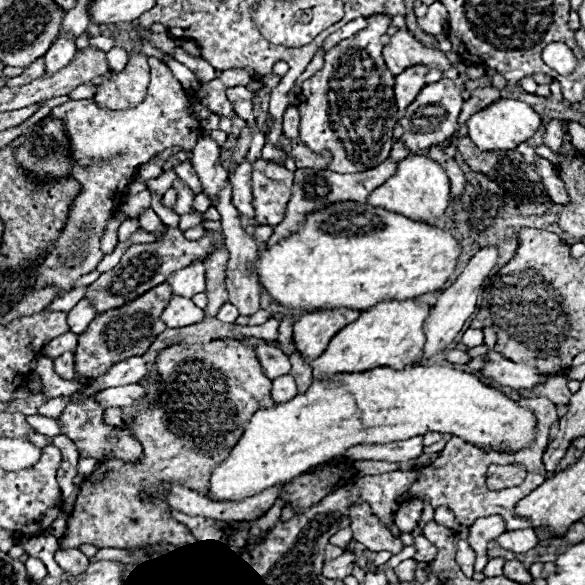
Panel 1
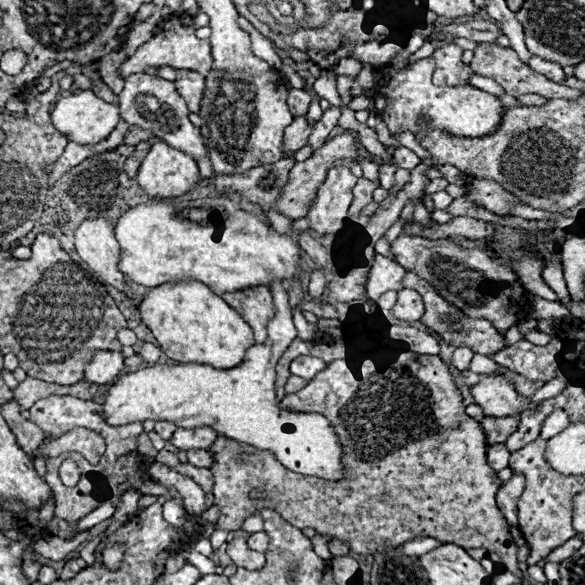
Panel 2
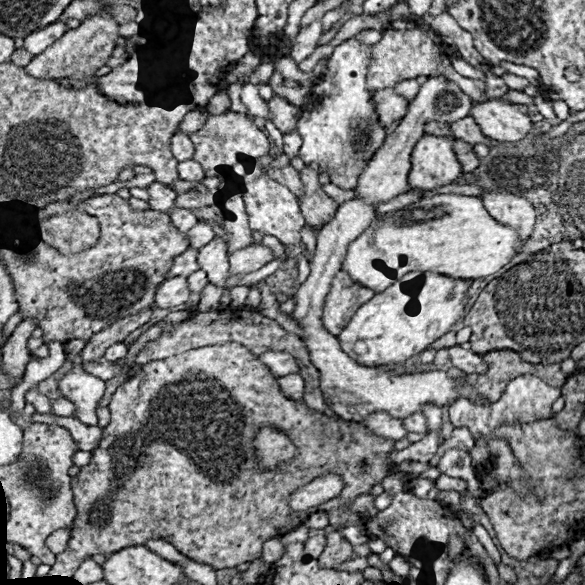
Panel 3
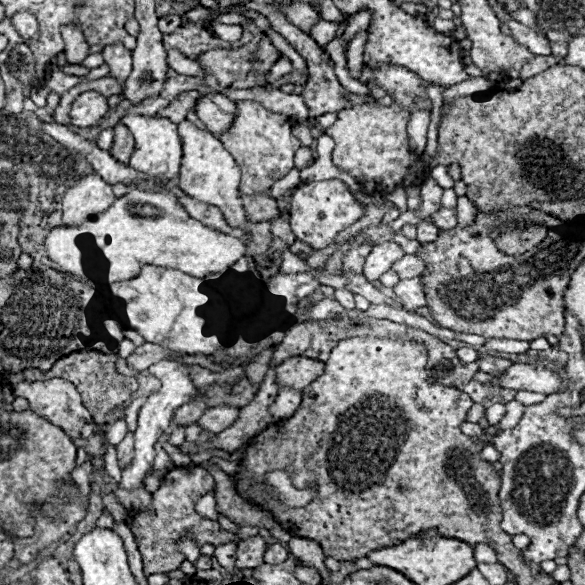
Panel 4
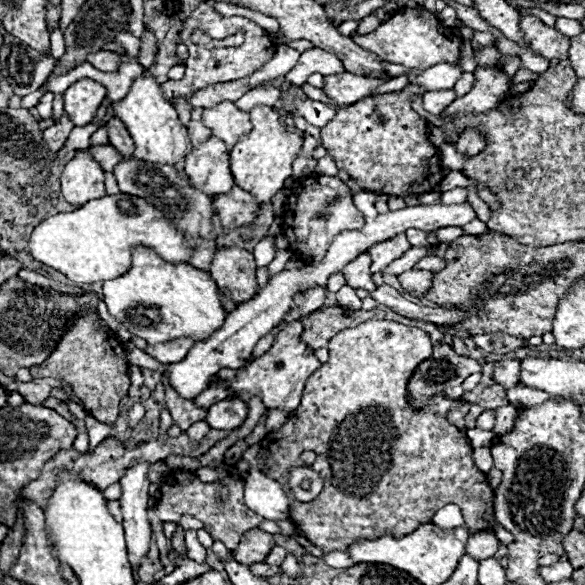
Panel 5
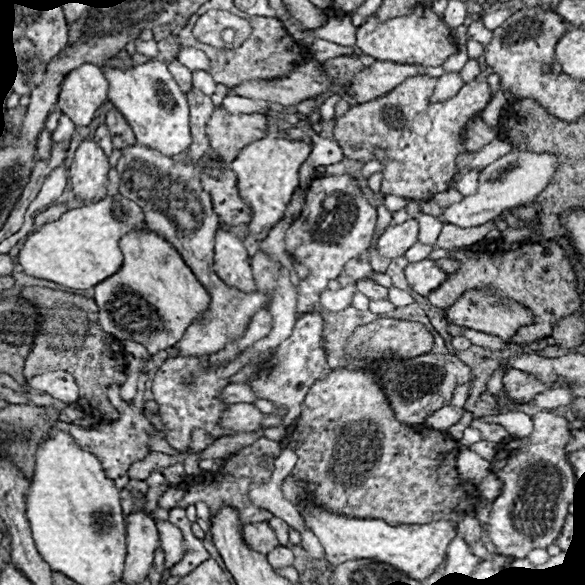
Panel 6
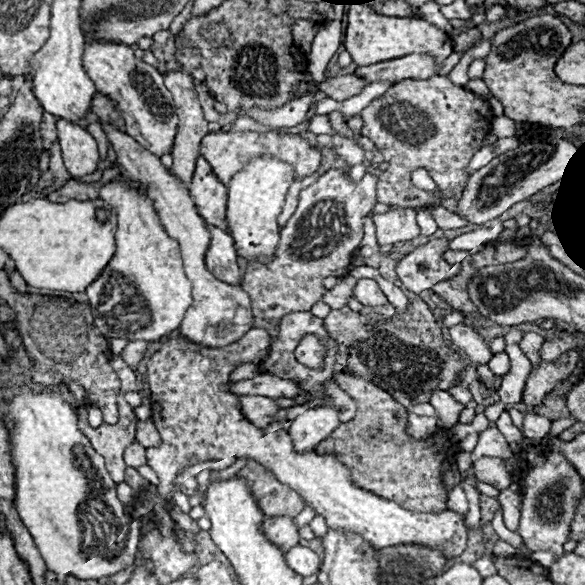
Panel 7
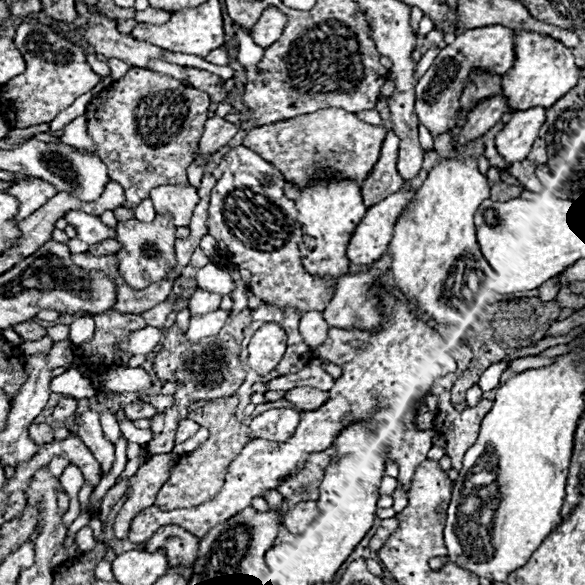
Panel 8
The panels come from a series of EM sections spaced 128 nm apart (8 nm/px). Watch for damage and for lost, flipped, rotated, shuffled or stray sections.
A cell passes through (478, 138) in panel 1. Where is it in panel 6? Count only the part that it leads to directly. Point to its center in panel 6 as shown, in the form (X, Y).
(85, 89)

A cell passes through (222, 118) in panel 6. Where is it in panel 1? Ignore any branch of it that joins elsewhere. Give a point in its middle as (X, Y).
(408, 83)

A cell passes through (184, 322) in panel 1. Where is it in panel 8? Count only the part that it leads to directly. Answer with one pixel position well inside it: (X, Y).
(146, 251)

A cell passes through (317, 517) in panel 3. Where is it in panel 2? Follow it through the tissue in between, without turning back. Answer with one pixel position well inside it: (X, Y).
(255, 525)

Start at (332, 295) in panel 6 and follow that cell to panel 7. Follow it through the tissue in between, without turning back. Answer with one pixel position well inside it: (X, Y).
(337, 299)

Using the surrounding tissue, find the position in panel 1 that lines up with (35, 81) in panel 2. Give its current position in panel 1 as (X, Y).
(543, 80)

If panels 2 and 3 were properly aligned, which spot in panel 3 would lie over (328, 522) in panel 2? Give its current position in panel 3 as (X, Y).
(251, 534)

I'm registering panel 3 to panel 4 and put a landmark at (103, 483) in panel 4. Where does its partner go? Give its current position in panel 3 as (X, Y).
(477, 484)

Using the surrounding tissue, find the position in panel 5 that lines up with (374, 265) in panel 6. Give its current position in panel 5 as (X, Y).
(367, 262)

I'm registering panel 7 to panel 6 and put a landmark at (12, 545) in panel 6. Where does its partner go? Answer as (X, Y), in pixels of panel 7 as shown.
(11, 551)

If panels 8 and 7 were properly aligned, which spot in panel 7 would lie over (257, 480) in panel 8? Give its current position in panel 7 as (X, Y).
(335, 481)

